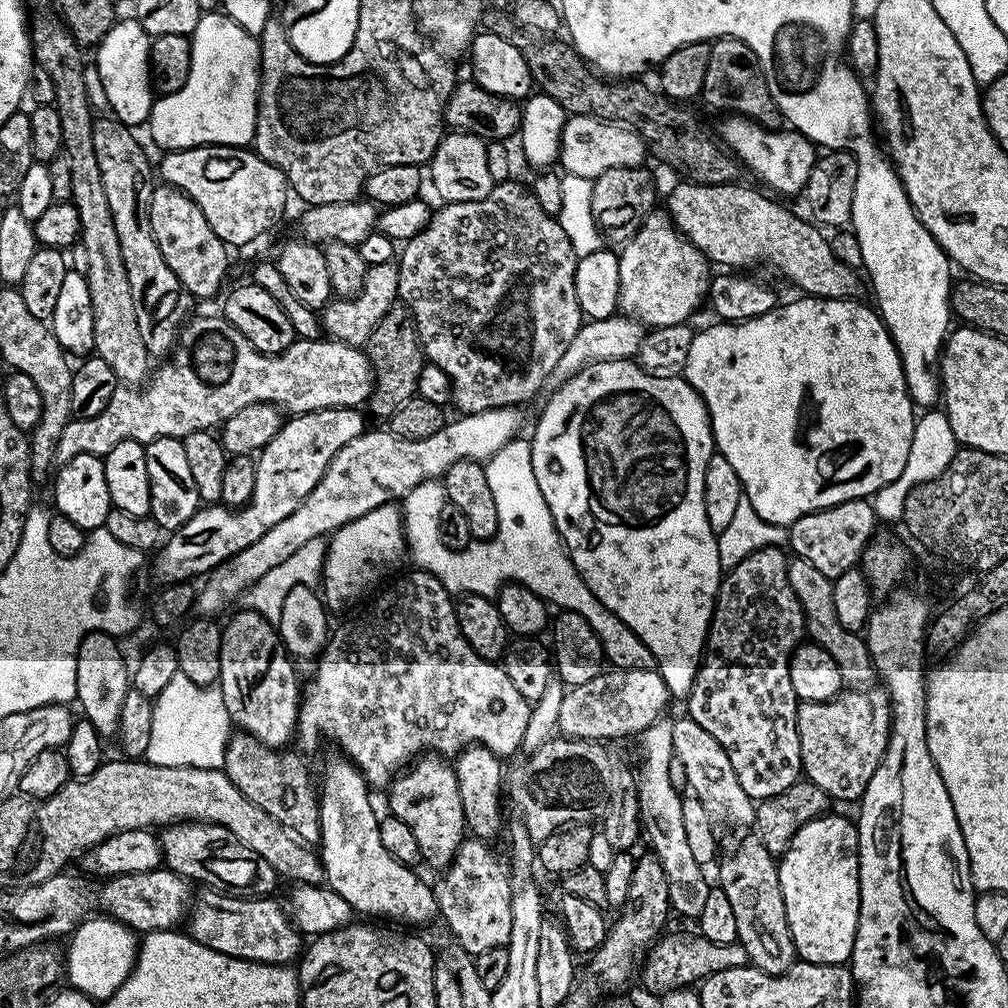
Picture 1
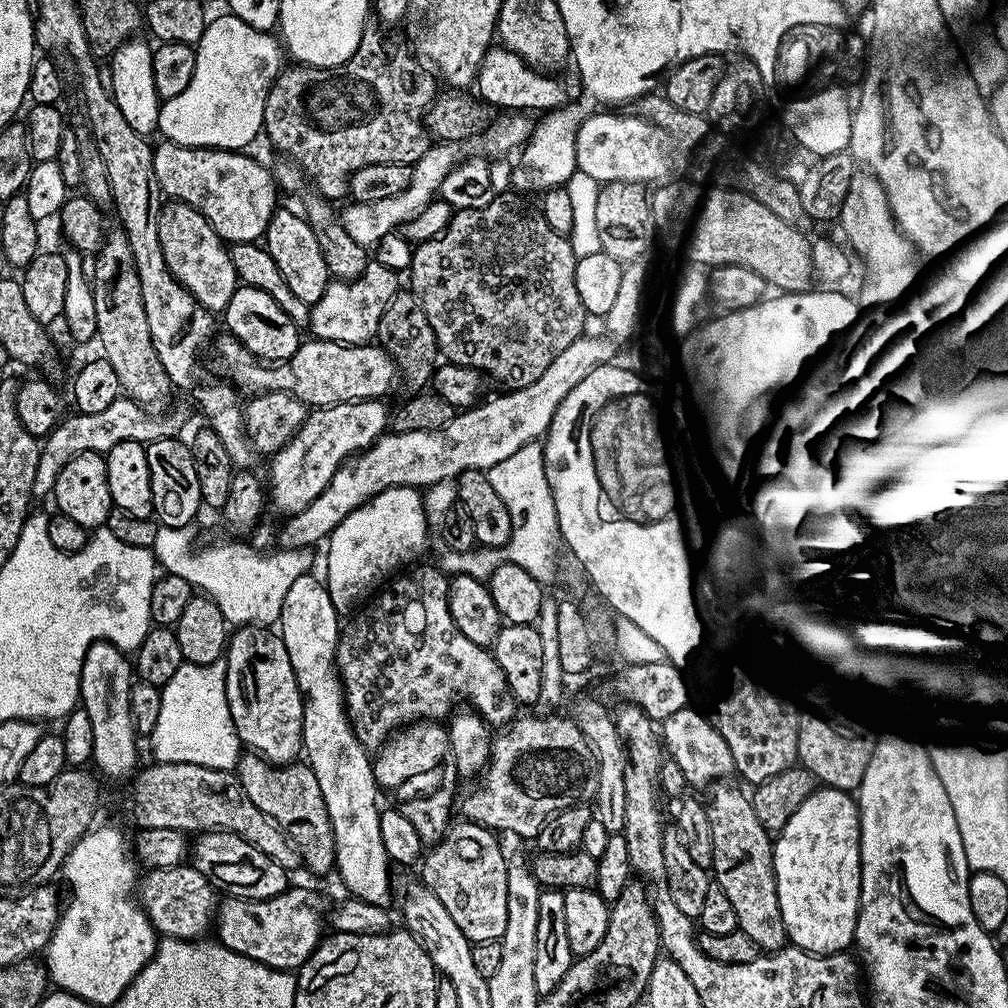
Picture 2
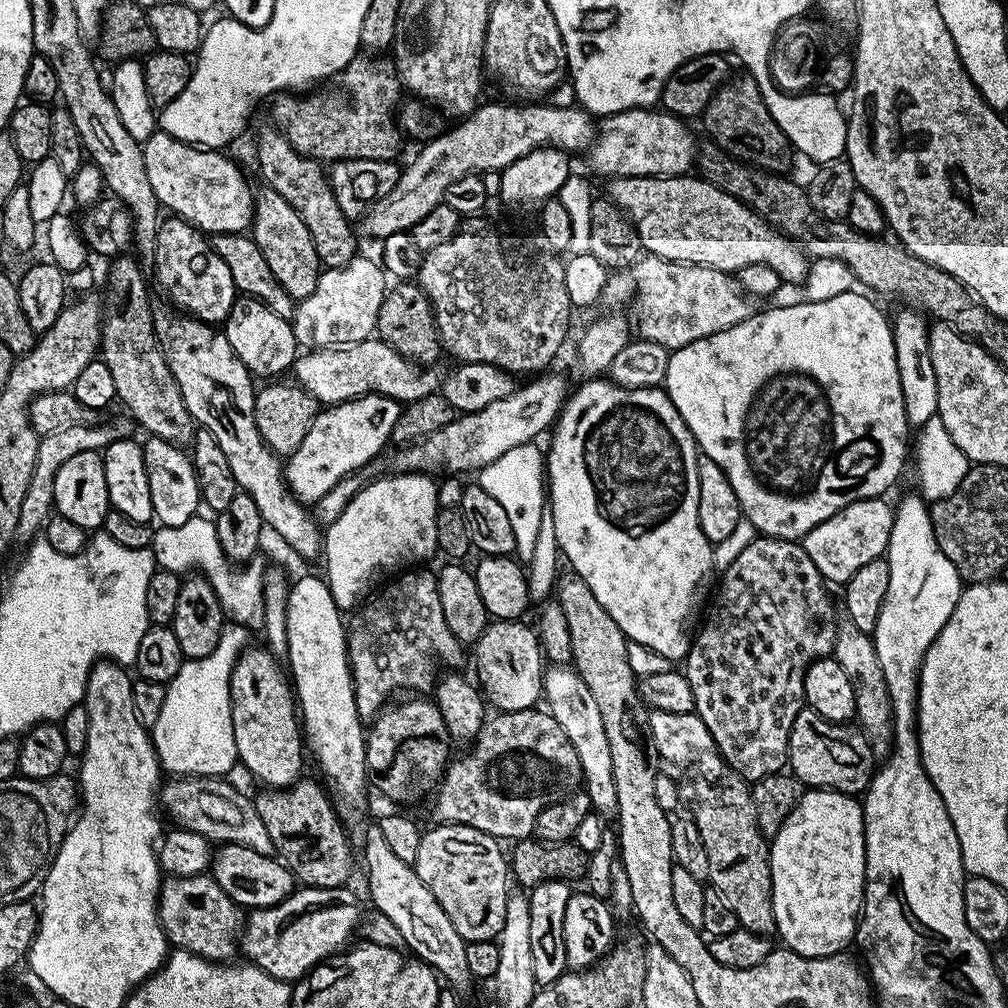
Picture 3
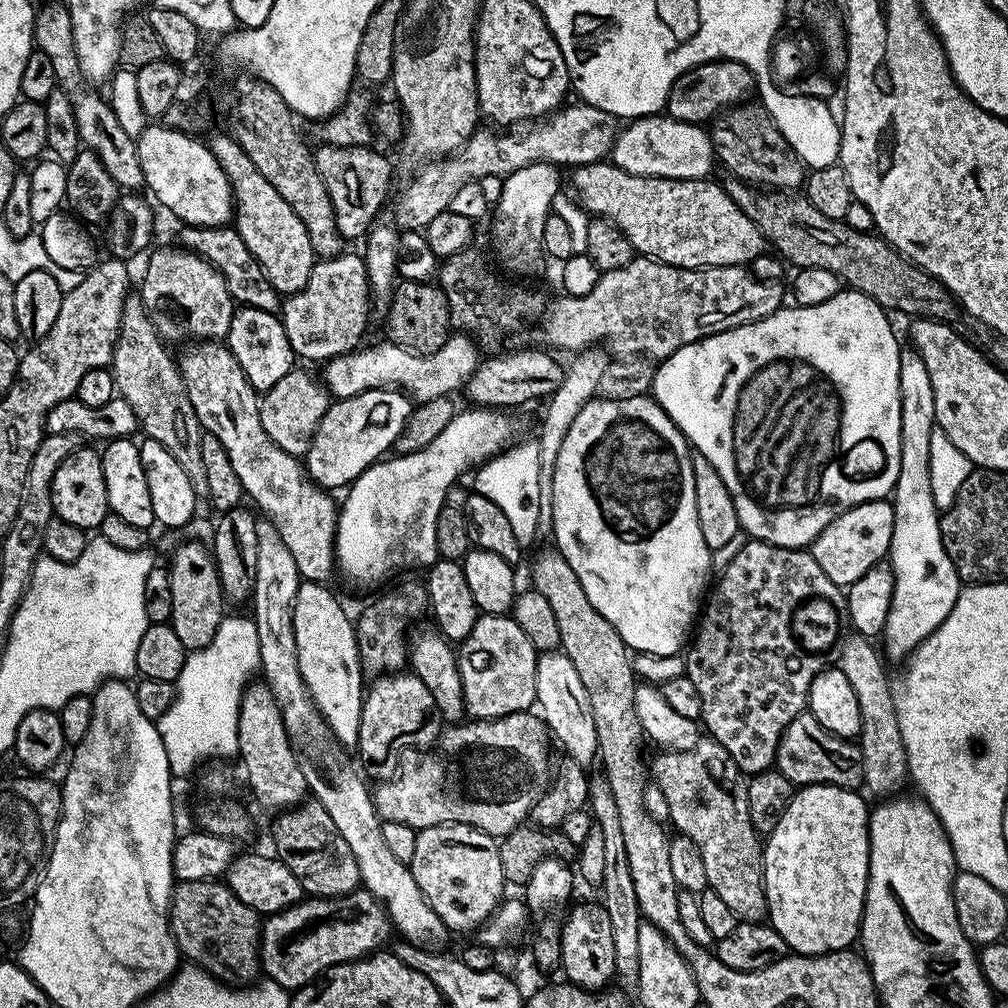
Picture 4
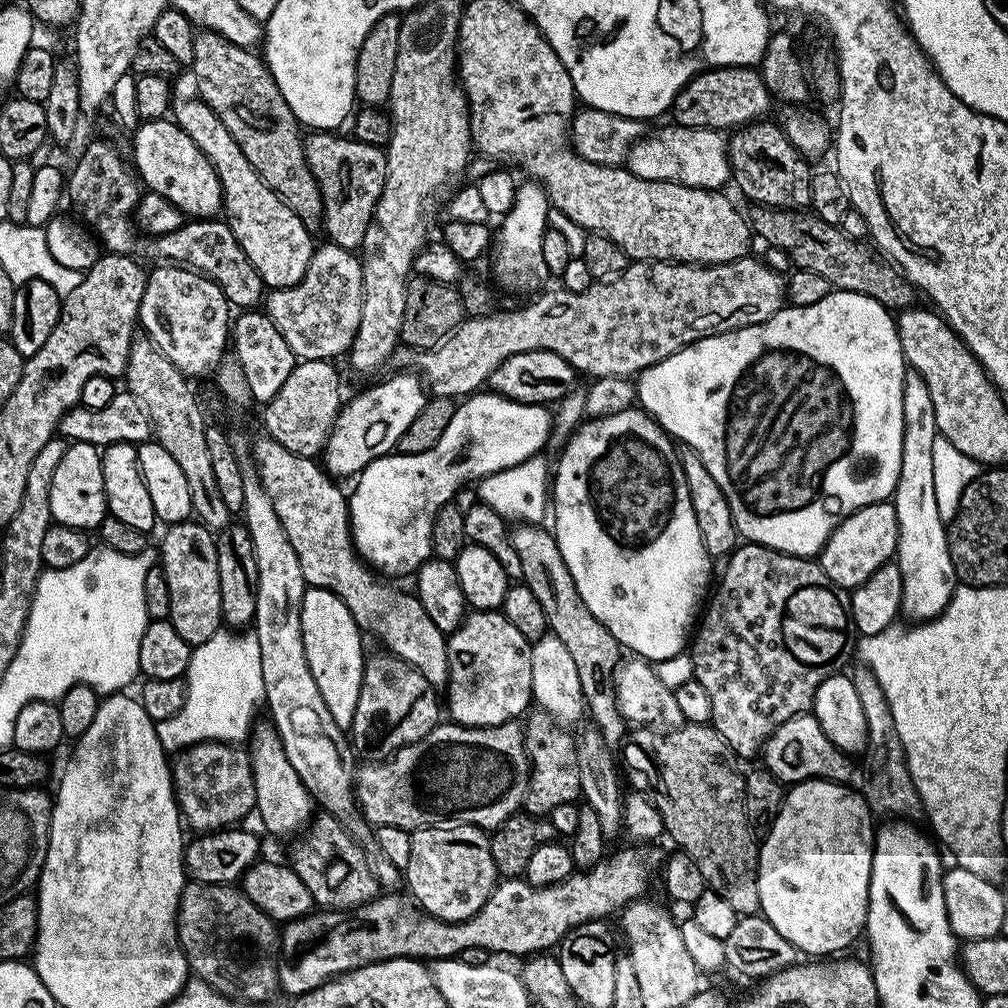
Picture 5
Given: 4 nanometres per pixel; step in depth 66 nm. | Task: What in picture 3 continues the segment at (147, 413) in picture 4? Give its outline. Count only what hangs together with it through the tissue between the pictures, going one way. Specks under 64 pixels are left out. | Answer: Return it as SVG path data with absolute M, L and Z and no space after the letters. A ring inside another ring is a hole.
M128 254L117 256L109 263L112 265L108 268L108 289L105 290L104 296L102 295L99 351L104 364L110 366L110 375L114 377L116 400L128 407L127 415L139 427L141 424L146 430L145 433L171 444L184 446L192 439L194 421L186 410L186 402L182 402L182 390L178 390L178 382L174 382L174 374L170 374L170 366L166 366L166 358L156 340L152 321L154 304L148 301L148 284L144 281L144 272L130 257Z

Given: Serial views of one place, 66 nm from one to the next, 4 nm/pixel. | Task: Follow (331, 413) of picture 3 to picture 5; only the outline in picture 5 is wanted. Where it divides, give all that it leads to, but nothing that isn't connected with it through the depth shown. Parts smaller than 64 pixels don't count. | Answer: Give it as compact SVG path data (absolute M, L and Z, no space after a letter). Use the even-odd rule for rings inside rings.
M408 370L392 375L396 376L358 393L336 415L322 453L323 467L333 477L355 477L370 462L389 455L396 448L398 438L402 438L402 430L418 418L426 399L426 388L421 377Z

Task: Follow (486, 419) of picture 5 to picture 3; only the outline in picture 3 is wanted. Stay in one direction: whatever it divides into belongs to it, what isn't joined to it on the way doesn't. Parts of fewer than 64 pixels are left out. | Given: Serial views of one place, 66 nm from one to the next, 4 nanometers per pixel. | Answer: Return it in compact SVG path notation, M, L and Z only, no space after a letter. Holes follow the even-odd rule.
M401 472L392 476L380 476L361 487L358 494L338 514L333 524L327 525L322 536L322 561L328 567L327 586L334 602L341 610L356 610L365 603L369 594L375 593L389 578L423 565L432 555L437 555L436 546L436 484L431 475L423 472Z

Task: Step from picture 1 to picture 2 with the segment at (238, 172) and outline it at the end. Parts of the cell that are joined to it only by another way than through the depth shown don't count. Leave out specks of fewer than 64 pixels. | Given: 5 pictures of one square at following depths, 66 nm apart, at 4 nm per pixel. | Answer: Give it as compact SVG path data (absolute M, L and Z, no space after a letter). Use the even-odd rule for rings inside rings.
M160 142L155 145L152 161L156 185L161 193L172 200L180 200L194 210L198 210L210 222L210 226L219 234L220 239L233 244L251 244L259 241L268 231L272 213L277 211L276 196L278 189L273 173L268 172L256 160L244 156L240 150L225 150L222 148L184 148L181 144Z

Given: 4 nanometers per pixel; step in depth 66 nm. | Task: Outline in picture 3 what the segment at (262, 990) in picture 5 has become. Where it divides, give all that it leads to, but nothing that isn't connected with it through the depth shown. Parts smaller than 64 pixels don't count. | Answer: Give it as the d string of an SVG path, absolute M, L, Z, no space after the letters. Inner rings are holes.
M169 875L160 885L156 913L173 949L217 962L231 961L235 957L232 955L237 955L242 931L242 909L211 875Z

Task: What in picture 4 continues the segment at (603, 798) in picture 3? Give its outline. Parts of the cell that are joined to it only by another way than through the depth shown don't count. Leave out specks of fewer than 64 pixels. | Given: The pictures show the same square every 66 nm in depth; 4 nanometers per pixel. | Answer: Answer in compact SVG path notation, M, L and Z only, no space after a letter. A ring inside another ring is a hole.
M553 650L536 657L536 704L539 715L548 726L548 731L565 748L567 759L578 765L588 766L597 759L598 730L594 730L594 710L590 710L590 698L586 694L586 686L582 686L582 678L578 678L578 670L574 670L574 662L565 656L563 651Z

